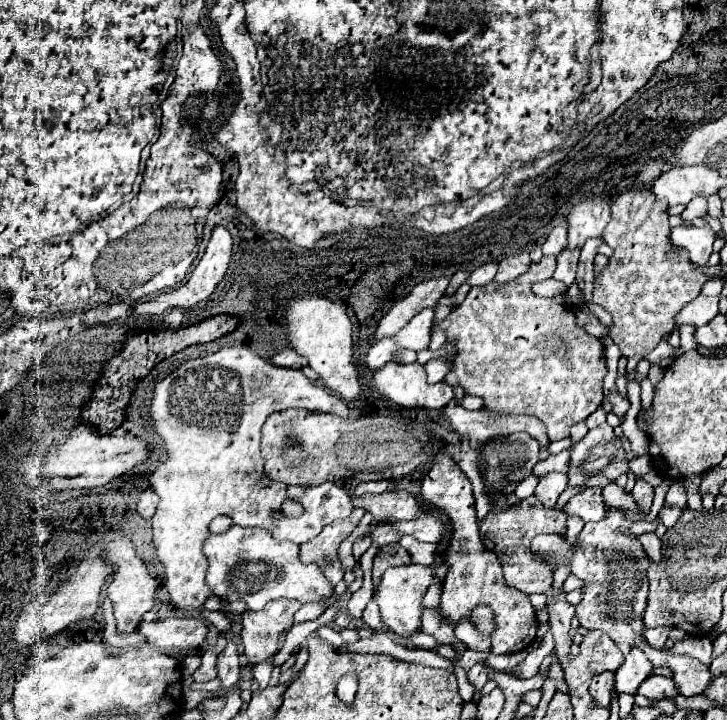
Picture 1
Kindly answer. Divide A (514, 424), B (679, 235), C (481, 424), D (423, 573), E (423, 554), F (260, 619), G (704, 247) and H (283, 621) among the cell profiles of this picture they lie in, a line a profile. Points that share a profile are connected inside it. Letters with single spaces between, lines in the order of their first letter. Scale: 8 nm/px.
A C
B G
D
E
F H

